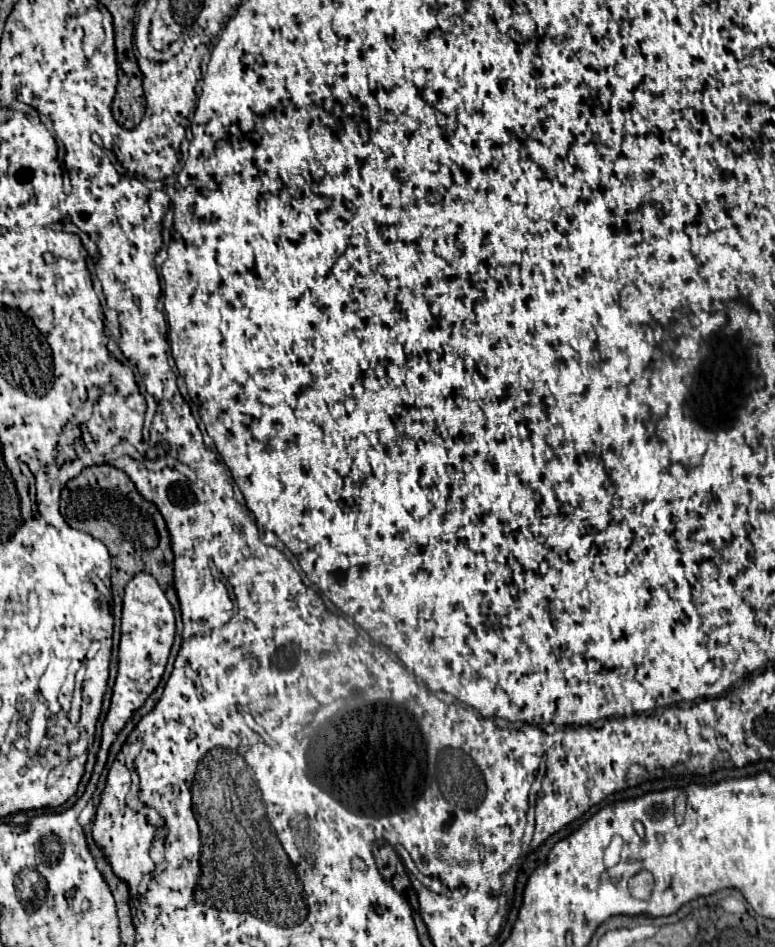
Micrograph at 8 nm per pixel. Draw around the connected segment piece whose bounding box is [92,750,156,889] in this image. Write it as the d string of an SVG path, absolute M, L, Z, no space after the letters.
M121 750L117 755L116 765L113 764L109 770L106 785L96 810L92 834L94 834L94 840L102 846L106 858L110 860L114 873L128 884L129 889L137 889L137 885L144 878L144 873L151 872L155 868L152 858L150 858L150 848L152 848L156 826L150 826L142 814L138 814L128 807L126 801L132 779L131 771L124 767L123 758Z

